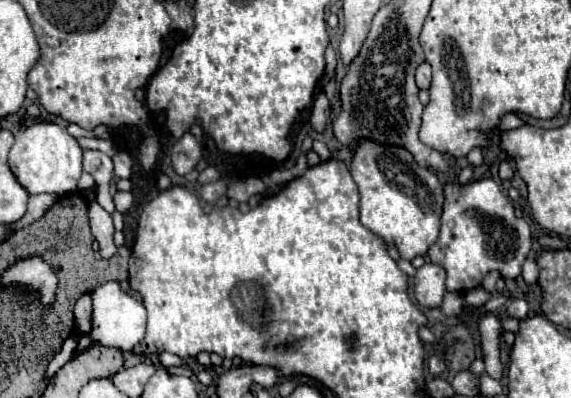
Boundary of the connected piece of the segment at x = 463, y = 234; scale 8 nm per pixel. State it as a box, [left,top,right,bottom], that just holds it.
[428,179,532,293]

